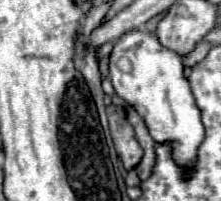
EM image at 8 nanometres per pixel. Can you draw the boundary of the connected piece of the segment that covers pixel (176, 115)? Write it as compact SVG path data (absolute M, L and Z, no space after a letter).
M131 31L115 43L109 71L115 93L139 113L151 139L157 145L169 145L175 165L179 165L185 173L191 173L197 163L197 149L205 137L205 127L201 123L201 111L189 89L189 81L183 75L181 57L163 47L153 33Z

